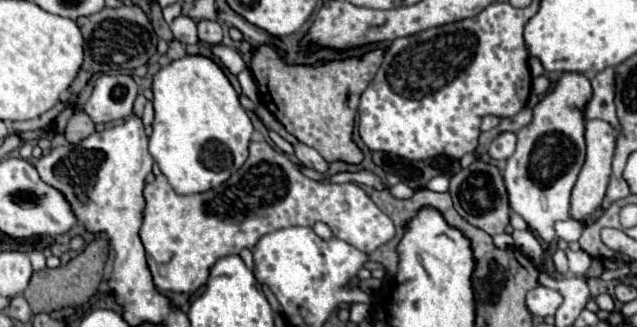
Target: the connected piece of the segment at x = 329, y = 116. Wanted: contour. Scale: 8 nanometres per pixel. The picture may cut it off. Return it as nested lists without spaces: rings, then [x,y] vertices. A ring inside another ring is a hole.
[[[256,47],[250,71],[258,85],[262,105],[286,127],[288,133],[298,137],[304,145],[314,147],[328,163],[342,159],[348,163],[360,163],[362,151],[352,141],[354,117],[358,111],[360,93],[376,75],[382,63],[384,51],[372,49],[364,55],[352,55],[334,61],[318,61],[312,65],[290,65],[274,47]]]

